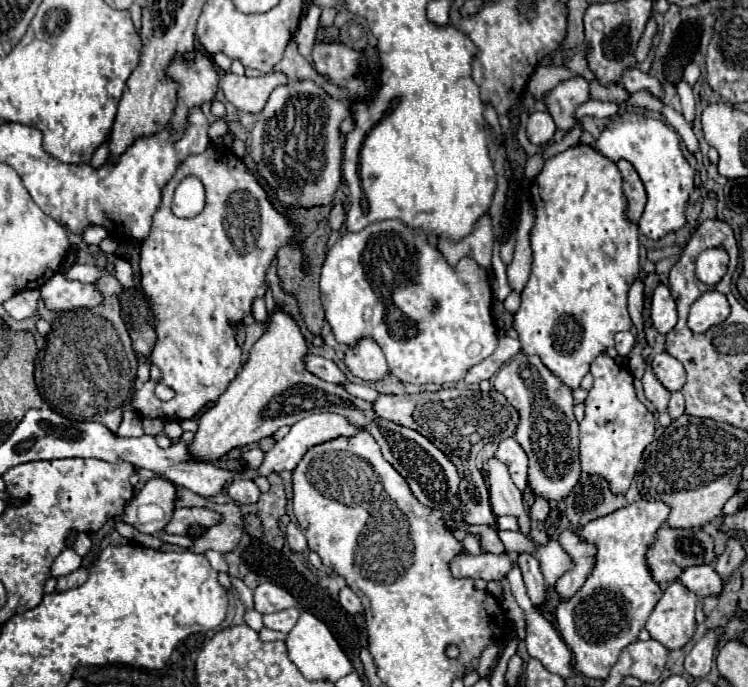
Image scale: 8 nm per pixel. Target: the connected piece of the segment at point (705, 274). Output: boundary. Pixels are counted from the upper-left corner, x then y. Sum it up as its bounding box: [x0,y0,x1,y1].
[696,248,728,286]

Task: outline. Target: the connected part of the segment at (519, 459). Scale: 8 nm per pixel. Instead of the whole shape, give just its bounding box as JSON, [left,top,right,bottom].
[496,438,528,492]

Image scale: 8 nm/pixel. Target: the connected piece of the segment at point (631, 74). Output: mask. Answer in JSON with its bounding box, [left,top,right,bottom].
[620,66,664,99]

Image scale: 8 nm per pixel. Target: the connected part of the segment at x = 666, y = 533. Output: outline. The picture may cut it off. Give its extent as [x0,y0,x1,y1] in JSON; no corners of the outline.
[648,524,716,584]

